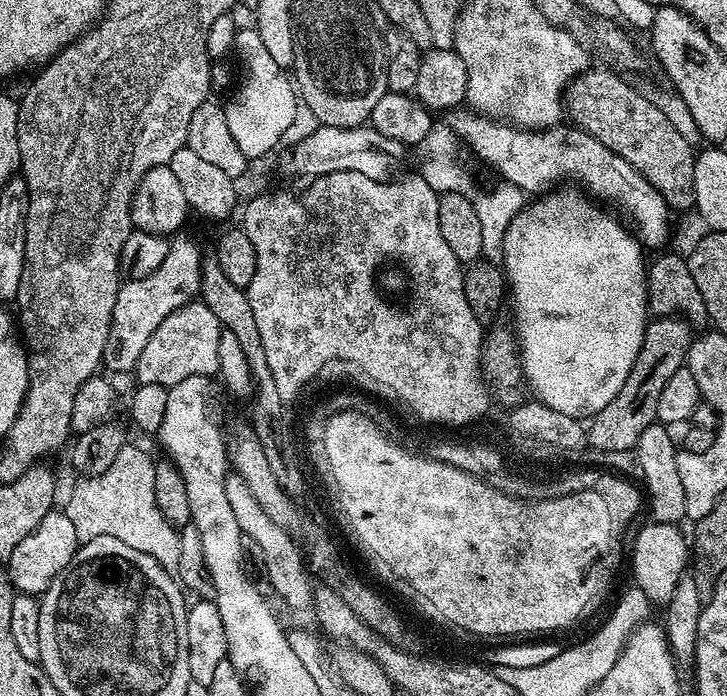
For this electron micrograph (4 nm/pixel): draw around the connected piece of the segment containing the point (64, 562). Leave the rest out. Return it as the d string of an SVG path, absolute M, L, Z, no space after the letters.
M59 510L48 512L46 518L42 518L42 522L38 522L35 530L26 534L26 538L22 538L22 542L18 542L18 546L14 546L10 554L8 576L12 579L15 591L35 598L47 592L52 581L72 563L76 557L76 549L81 543L82 536L78 531L77 521L75 524L66 513Z

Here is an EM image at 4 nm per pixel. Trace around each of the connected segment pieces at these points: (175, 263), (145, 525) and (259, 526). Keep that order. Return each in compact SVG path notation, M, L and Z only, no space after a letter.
M177 235L169 243L166 262L162 262L154 274L137 280L128 278L121 283L118 298L114 302L112 325L102 361L103 367L109 368L109 373L131 373L142 350L146 350L146 342L150 342L150 334L154 334L154 330L158 330L158 326L162 326L162 322L174 314L174 310L193 303L200 296L205 253L200 252L198 241L184 235Z
M132 442L125 443L124 448L122 450L118 450L118 458L114 458L114 466L110 466L110 470L106 470L102 475L97 476L95 478L88 478L83 481L84 483L84 524L82 520L82 528L85 533L88 531L87 535L89 537L93 536L113 536L114 538L118 538L122 542L126 542L126 546L134 546L134 550L142 550L142 554L150 554L150 558L154 558L157 560L160 565L162 565L167 572L176 574L178 573L178 558L180 557L180 553L182 551L182 542L180 541L180 534L178 528L170 523L163 516L162 510L158 508L158 501L155 497L154 492L154 478L155 478L155 463L153 458L147 456L146 453L143 452L140 448L135 448L132 445Z
M238 474L231 475L225 484L226 496L230 498L230 507L234 510L234 519L238 521L240 531L245 536L254 538L254 542L258 542L258 546L262 546L273 593L277 597L280 595L292 608L311 609L314 591L313 577L310 575L310 568L306 563L306 556L301 545L299 548L292 541L295 540L293 533L287 532L282 526L278 526L278 522L274 522L274 518L270 518L270 514L266 514L266 510L250 490L250 486L246 486L246 482Z

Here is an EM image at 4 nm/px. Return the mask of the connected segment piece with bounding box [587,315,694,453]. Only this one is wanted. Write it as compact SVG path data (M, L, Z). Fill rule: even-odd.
M679 315L658 316L648 321L648 329L642 338L642 350L614 402L598 415L591 417L587 425L588 443L597 453L614 450L632 450L637 447L642 432L657 423L658 398L662 398L662 386L674 374L685 367L688 348L694 339L694 331Z

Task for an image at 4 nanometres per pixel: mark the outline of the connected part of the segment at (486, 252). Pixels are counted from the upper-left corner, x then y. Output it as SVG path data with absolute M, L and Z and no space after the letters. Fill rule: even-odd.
M433 121L432 128L422 145L424 150L428 150L428 161L420 168L420 174L438 194L454 192L472 198L472 204L476 207L478 220L482 227L483 257L492 263L501 263L504 257L505 234L511 222L527 205L526 194L520 187L505 180L499 181L500 184L490 190L478 192L468 171L457 172L458 168L452 160L456 144L458 145L458 138L450 130L447 121Z

